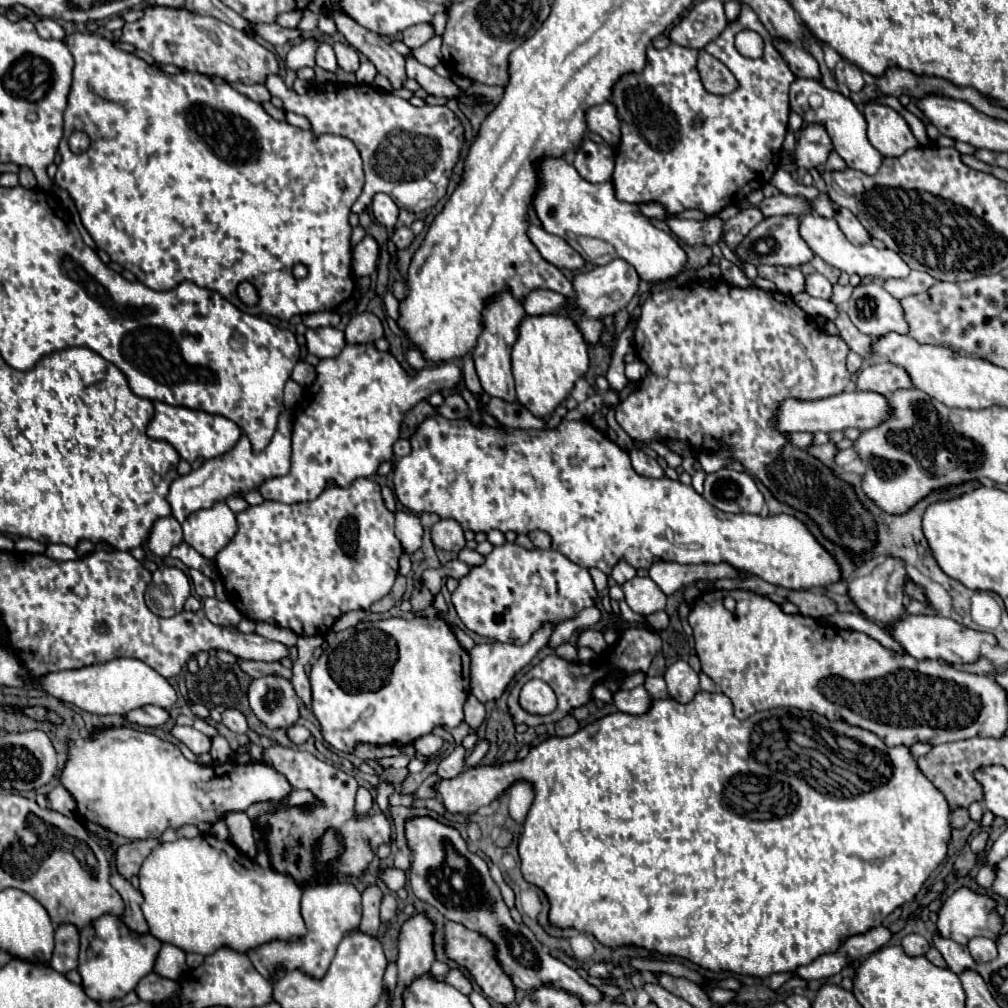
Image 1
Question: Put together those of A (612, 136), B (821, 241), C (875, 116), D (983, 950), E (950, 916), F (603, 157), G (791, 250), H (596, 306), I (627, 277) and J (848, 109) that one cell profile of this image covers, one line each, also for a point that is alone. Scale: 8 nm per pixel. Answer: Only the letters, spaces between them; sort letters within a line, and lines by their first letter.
A
B
C
D
E
F
G
H I
J

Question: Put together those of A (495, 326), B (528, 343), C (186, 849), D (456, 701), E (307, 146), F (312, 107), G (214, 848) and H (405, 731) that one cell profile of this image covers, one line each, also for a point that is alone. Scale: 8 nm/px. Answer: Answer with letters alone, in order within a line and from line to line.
A
B
C G
D H
E
F

